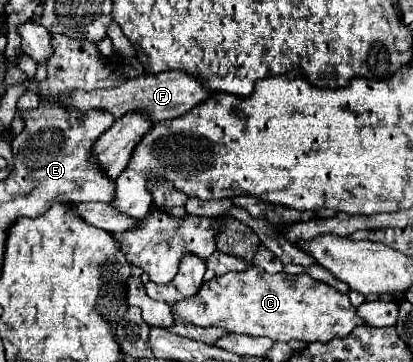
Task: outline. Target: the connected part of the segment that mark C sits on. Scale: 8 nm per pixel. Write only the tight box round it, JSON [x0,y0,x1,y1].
[171,266,363,342]

